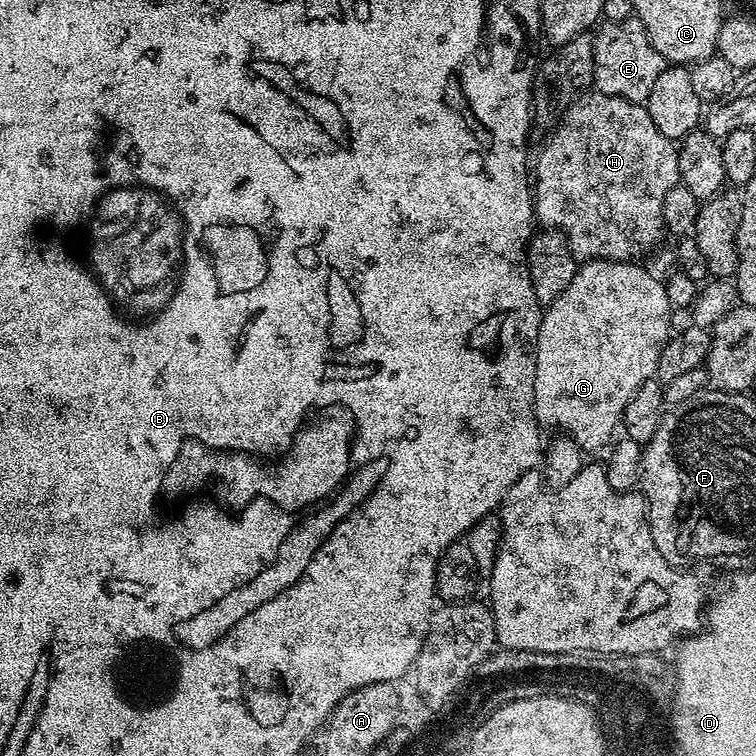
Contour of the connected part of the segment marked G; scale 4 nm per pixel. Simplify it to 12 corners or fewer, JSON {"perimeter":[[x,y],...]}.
{"perimeter":[[581,263],[540,318],[532,403],[617,435],[674,332],[665,281]]}

